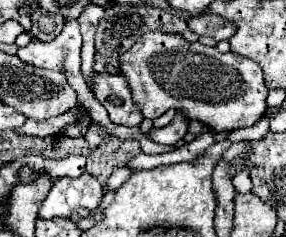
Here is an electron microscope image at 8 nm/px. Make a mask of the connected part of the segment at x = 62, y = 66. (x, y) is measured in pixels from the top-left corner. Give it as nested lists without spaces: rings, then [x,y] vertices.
[[[66,18],[66,24],[64,24],[62,32],[60,32],[54,40],[50,40],[50,42],[32,40],[28,46],[24,46],[24,48],[20,48],[20,50],[18,50],[18,58],[20,58],[22,62],[26,62],[26,64],[32,64],[32,66],[38,66],[38,68],[48,68],[48,70],[58,70],[58,72],[66,74],[66,78],[68,78],[68,82],[70,82],[70,86],[78,92],[78,100],[80,100],[80,102],[82,102],[82,106],[88,110],[88,114],[92,116],[92,120],[94,120],[96,124],[100,124],[100,126],[106,126],[106,130],[116,137],[125,140],[130,138],[138,140],[142,151],[149,155],[163,154],[174,150],[174,146],[162,145],[153,142],[144,136],[138,127],[125,127],[112,123],[110,118],[108,118],[106,108],[104,108],[104,106],[102,106],[102,104],[94,98],[94,94],[88,90],[88,86],[86,86],[86,82],[84,82],[84,76],[82,76],[82,72],[80,72],[80,46],[82,46],[82,34],[80,34],[78,18],[74,18],[74,20]]]

